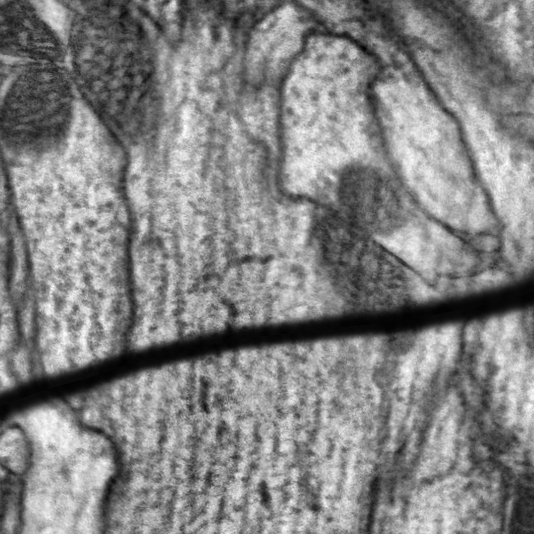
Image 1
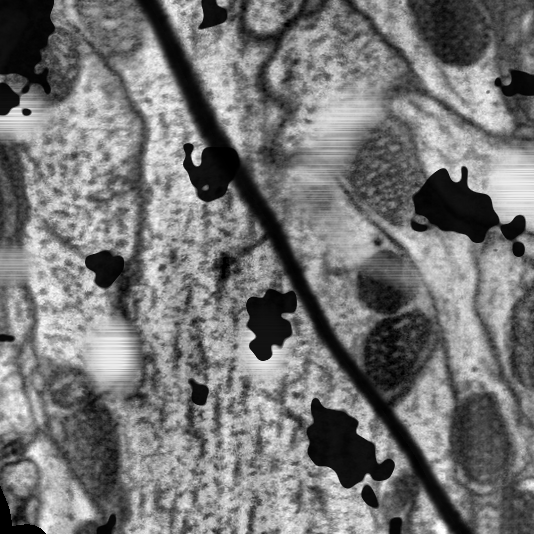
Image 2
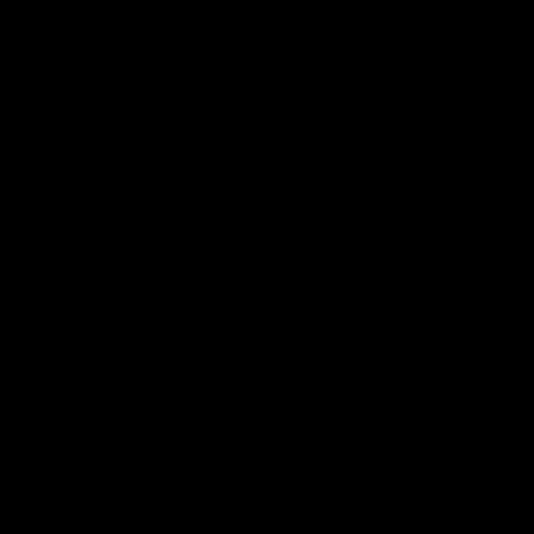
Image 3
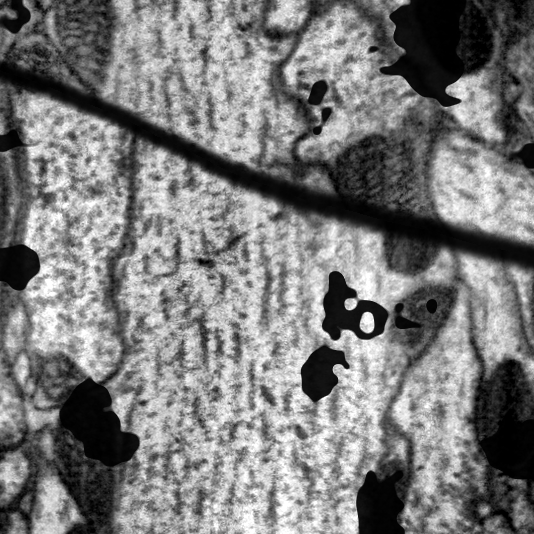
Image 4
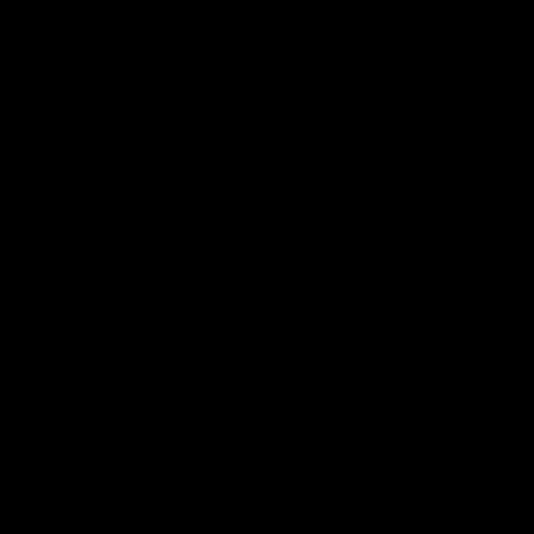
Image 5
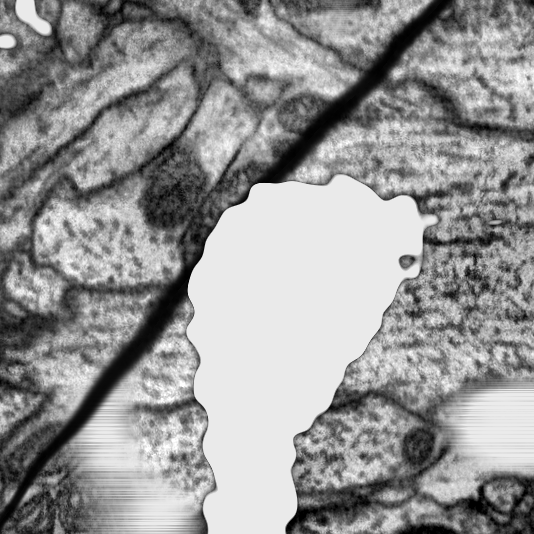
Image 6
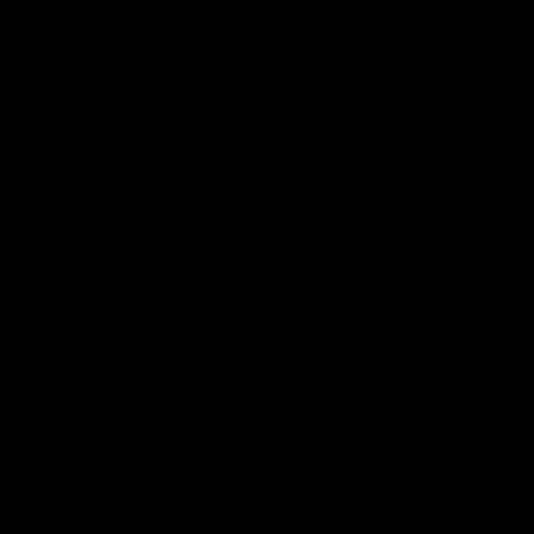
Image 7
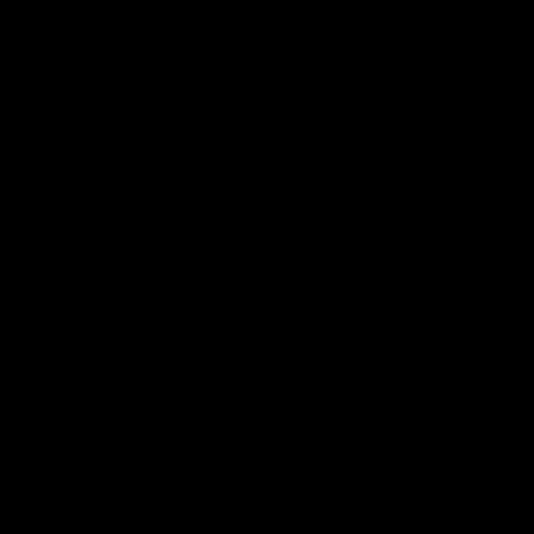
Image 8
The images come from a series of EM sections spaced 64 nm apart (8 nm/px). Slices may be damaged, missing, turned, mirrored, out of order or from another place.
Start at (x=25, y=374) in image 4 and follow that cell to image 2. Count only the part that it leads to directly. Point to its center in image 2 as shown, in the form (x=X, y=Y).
(x=28, y=361)

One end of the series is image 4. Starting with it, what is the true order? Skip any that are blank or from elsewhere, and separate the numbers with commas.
4, 2, 6, 1

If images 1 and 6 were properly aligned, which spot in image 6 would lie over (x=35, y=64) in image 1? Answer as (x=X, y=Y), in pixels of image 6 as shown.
(x=65, y=511)

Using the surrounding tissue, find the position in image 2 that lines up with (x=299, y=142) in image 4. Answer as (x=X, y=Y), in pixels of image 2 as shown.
(x=290, y=124)

